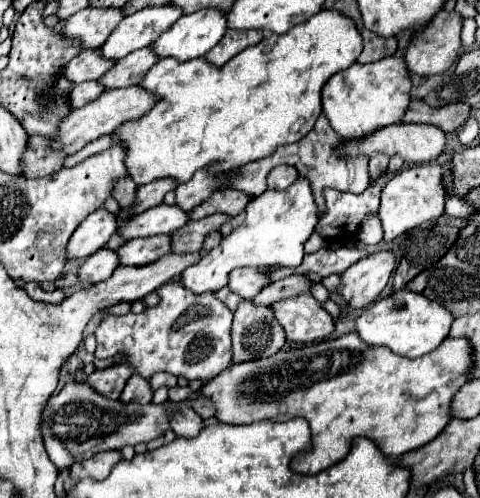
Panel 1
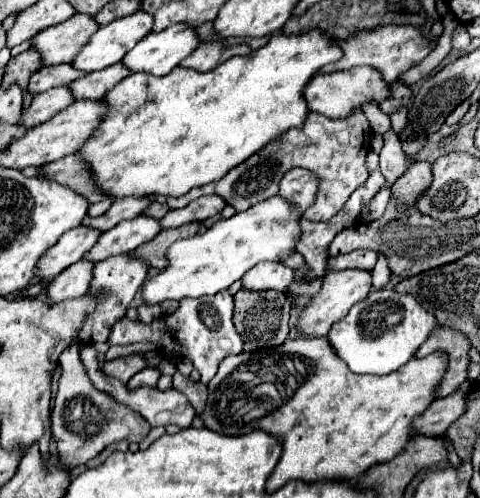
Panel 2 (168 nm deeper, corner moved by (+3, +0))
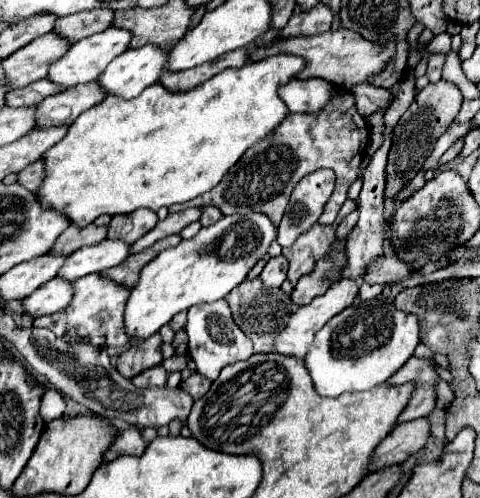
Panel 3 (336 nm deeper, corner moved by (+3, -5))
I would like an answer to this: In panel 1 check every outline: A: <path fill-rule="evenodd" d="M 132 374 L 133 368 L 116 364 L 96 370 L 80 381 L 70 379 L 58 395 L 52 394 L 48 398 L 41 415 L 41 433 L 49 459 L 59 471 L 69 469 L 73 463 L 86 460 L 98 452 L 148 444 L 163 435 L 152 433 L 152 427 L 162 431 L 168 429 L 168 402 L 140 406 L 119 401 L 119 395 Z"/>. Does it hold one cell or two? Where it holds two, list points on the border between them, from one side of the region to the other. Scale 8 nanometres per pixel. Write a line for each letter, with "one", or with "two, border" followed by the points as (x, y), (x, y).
A: two, border (84, 378), (100, 394), (118, 400)

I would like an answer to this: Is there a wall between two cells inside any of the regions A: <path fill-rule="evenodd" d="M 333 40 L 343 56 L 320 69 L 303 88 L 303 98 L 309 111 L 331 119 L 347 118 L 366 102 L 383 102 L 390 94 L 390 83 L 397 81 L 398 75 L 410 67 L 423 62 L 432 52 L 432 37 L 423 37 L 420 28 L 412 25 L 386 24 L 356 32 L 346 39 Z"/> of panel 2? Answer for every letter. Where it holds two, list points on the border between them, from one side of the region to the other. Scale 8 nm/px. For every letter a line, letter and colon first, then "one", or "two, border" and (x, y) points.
A: two, border (320, 72), (345, 70), (357, 65), (371, 66), (389, 84)

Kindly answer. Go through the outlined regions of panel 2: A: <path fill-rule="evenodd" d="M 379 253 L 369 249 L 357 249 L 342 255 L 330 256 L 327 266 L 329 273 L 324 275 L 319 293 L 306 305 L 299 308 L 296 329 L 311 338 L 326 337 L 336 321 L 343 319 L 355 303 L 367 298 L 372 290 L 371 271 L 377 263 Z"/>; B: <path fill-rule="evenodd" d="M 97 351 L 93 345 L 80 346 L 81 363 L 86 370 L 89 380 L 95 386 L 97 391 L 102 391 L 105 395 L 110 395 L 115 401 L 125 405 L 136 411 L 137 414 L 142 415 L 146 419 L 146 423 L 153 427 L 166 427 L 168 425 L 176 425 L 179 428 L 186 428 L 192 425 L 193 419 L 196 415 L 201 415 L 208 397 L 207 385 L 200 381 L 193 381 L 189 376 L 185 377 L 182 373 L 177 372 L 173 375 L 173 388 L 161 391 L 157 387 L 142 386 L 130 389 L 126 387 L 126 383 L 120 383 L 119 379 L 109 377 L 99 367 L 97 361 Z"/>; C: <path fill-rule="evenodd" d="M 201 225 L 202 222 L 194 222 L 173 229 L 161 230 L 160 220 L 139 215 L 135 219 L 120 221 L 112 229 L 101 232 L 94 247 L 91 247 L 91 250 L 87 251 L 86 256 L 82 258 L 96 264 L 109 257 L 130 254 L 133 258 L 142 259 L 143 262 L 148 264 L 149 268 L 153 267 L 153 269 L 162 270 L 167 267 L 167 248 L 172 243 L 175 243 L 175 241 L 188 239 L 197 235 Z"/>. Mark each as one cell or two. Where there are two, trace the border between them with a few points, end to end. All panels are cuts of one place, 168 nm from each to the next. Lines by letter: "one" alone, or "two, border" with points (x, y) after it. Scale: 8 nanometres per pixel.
A: two, border (330, 270), (363, 268), (370, 272)
B: two, border (173, 388), (180, 390), (184, 394), (197, 414)
C: two, border (162, 230), (145, 242), (129, 253)

